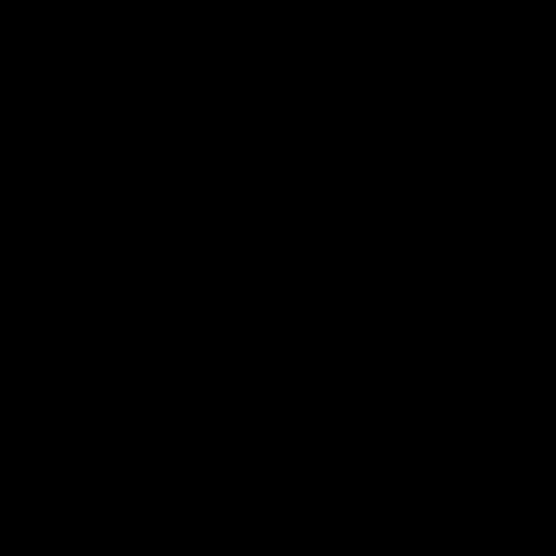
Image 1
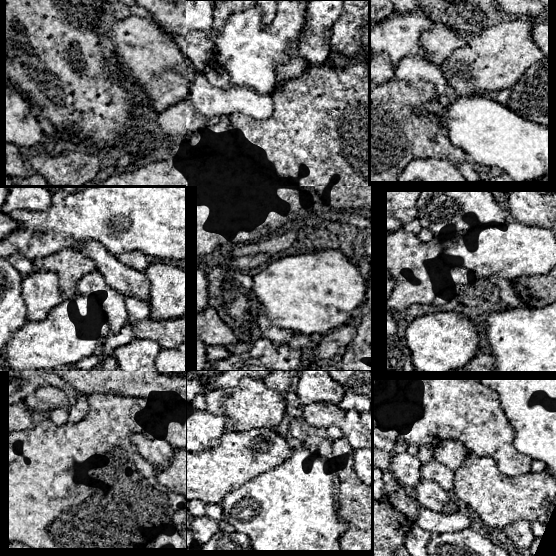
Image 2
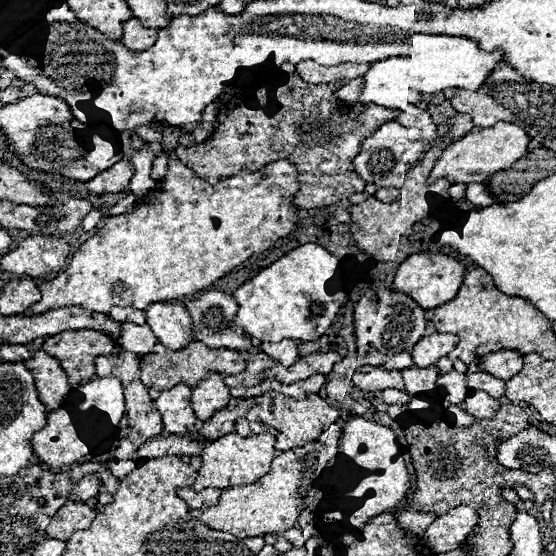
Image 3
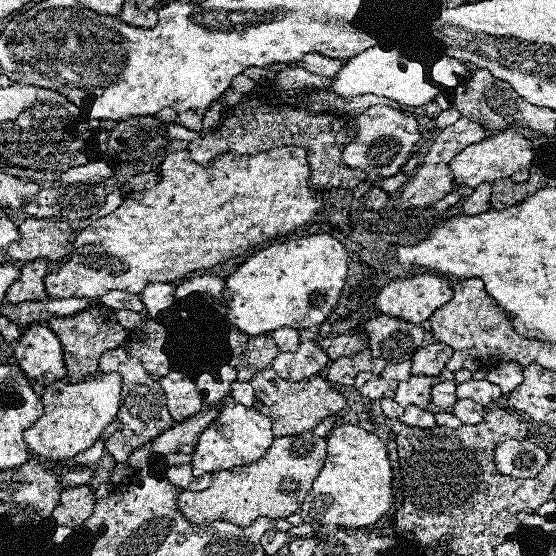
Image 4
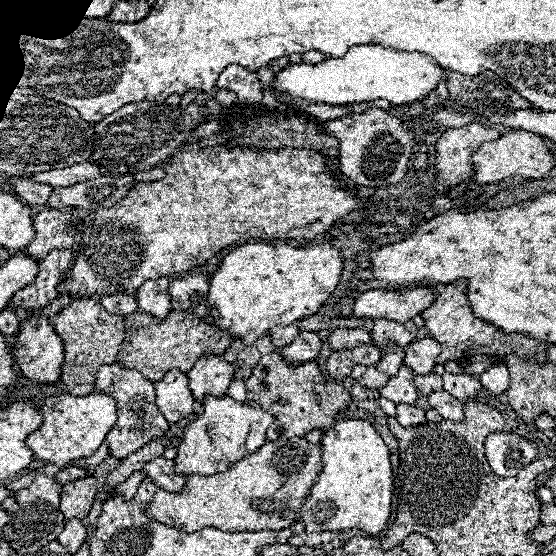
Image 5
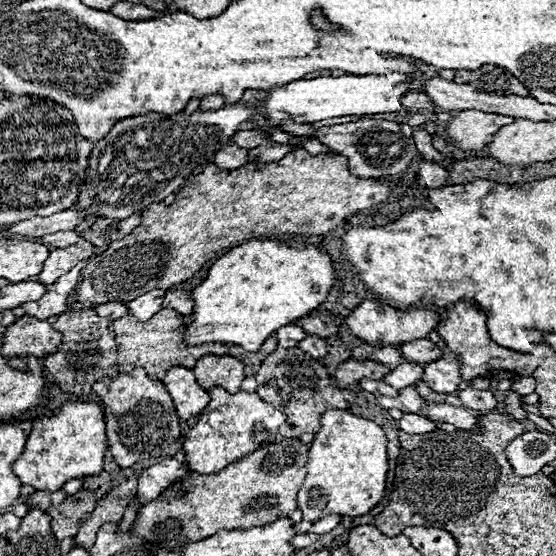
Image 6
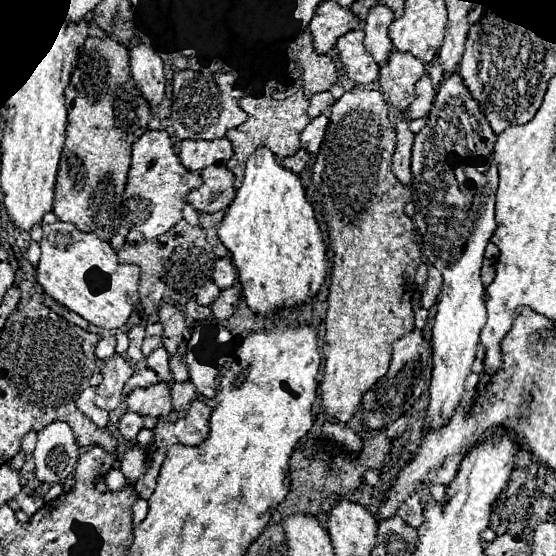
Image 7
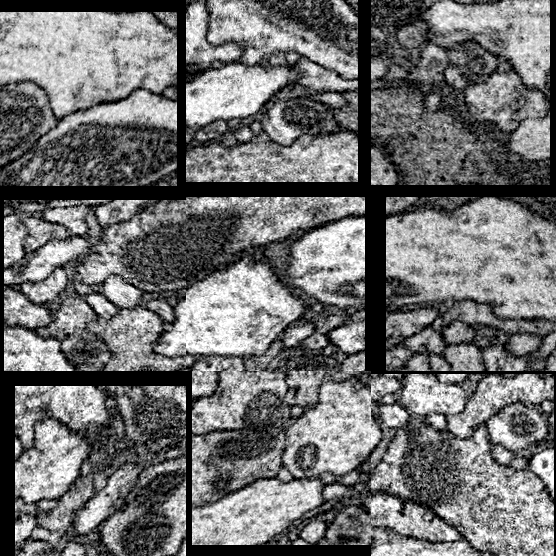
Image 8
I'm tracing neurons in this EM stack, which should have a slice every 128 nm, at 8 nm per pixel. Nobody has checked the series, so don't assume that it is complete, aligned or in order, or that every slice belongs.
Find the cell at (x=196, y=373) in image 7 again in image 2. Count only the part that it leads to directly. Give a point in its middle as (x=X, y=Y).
(x=439, y=343)

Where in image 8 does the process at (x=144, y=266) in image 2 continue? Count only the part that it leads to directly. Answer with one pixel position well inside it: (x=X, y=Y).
(x=104, y=307)

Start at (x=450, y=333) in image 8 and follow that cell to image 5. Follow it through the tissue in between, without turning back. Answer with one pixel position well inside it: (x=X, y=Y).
(x=386, y=336)

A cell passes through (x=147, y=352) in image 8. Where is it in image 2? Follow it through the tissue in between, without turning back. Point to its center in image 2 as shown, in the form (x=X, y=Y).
(x=207, y=327)

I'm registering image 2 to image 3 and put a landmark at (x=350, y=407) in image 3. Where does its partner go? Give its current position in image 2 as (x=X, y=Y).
(x=297, y=428)

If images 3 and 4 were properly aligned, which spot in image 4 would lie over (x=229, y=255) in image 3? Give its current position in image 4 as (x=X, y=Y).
(x=231, y=243)

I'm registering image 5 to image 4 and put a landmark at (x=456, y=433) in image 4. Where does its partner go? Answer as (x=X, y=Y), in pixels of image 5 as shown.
(x=449, y=435)

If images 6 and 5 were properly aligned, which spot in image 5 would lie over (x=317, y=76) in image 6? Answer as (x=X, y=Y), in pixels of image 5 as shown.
(x=294, y=55)

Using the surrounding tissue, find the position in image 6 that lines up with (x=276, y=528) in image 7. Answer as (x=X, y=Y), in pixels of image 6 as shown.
(x=527, y=170)

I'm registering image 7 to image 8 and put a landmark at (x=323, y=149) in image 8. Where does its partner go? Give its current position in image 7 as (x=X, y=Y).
(x=378, y=374)

